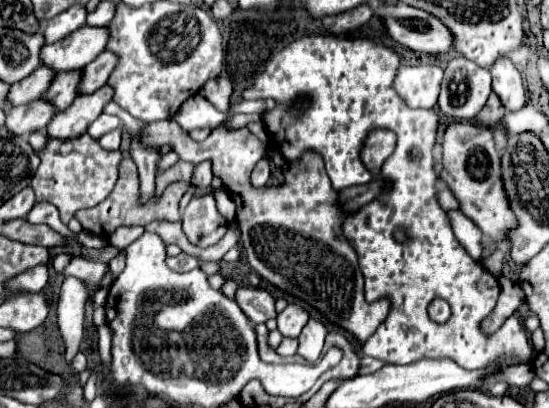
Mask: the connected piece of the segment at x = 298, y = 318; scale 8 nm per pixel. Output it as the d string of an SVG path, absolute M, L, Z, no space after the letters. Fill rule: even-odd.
M288 305L280 315L278 315L278 331L282 337L292 337L296 339L302 331L302 327L308 323L308 313L300 305Z

